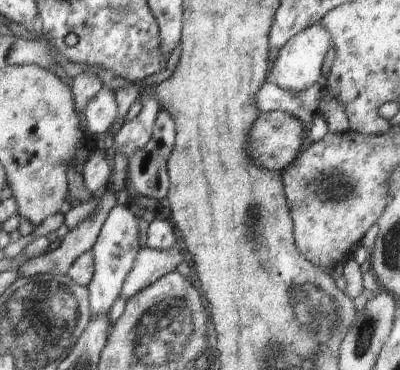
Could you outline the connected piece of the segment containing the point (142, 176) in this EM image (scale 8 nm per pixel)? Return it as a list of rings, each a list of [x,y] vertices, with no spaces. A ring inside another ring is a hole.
[[[162,108],[157,115],[152,137],[141,150],[136,150],[127,158],[128,182],[142,196],[155,201],[164,200],[169,192],[169,175],[167,172],[167,159],[172,153],[175,144],[175,121],[172,116]]]

